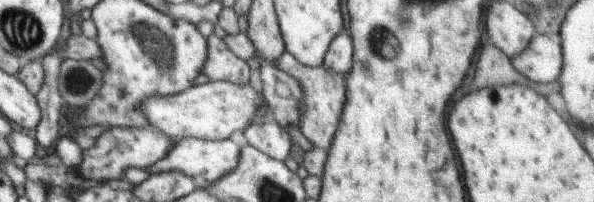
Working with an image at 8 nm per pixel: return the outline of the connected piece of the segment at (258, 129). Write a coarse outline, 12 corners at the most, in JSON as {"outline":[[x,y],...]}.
{"outline":[[253,122],[244,130],[249,145],[285,161],[291,138],[276,122]]}

